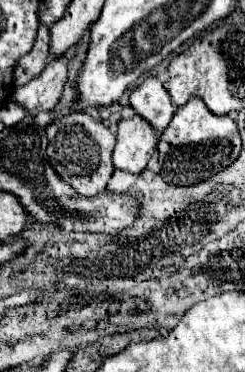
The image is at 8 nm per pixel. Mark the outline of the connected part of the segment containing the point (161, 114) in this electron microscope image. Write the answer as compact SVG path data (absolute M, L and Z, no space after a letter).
M147 76L133 92L131 92L131 108L149 120L155 130L165 130L173 118L173 102L167 88L161 84L157 76Z

